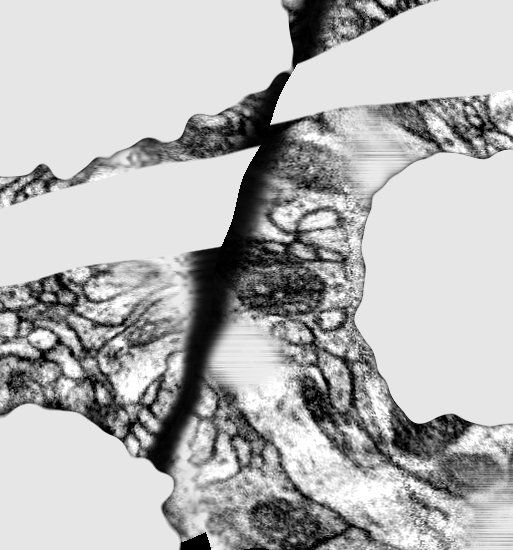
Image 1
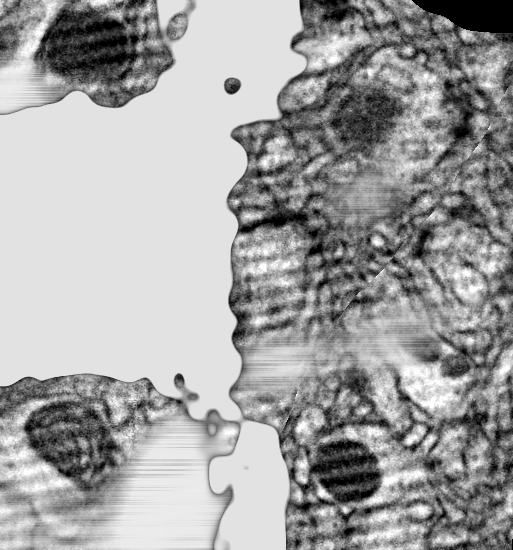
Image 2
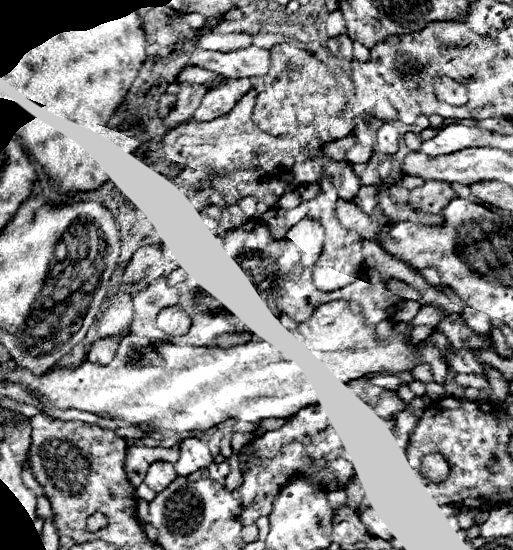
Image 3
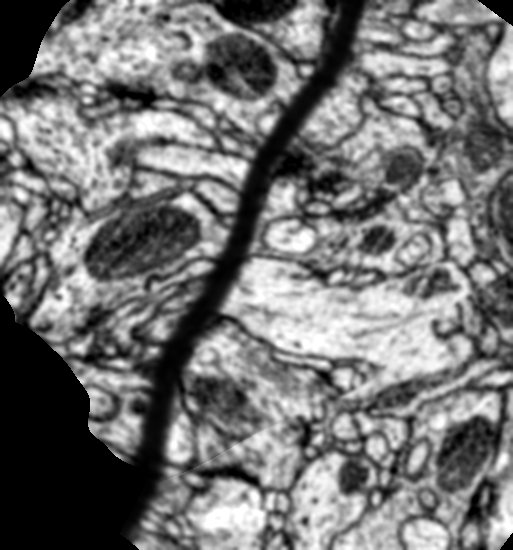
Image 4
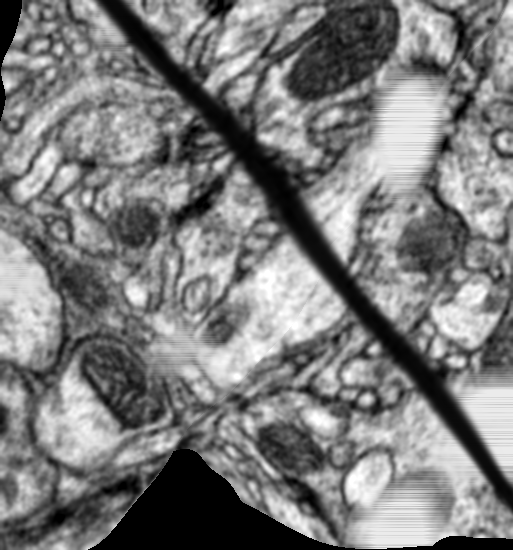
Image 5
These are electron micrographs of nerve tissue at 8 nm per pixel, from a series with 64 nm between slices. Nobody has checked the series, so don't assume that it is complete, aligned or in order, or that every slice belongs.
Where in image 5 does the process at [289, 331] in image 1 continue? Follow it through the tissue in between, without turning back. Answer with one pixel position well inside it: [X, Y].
[197, 296]

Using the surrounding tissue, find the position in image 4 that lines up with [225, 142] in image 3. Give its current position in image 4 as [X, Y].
[388, 141]

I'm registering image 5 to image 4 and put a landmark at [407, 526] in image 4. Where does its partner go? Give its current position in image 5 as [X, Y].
[374, 453]

